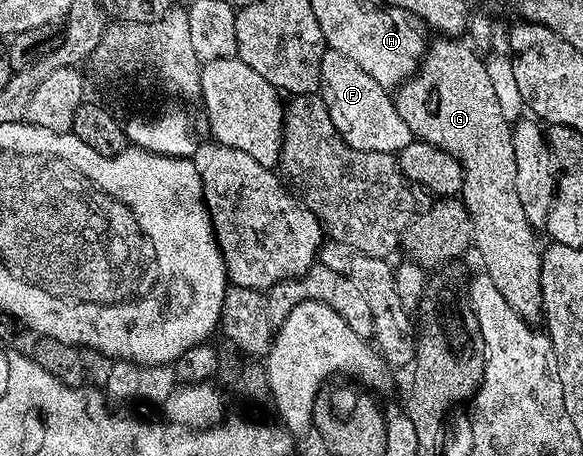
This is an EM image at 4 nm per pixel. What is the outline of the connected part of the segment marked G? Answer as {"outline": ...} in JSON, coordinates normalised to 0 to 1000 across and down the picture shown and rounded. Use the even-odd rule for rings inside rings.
{"outline":[[[751,79],[746,92],[739,90],[731,105],[731,125],[724,129],[717,143],[717,156],[681,191],[679,204],[674,208],[676,235],[679,246],[686,246],[686,254],[693,263],[693,272],[700,272],[700,281],[710,292],[712,305],[734,316],[748,316],[748,325],[762,325],[762,333],[768,333],[792,364],[796,373],[796,404],[789,441],[799,450],[799,463],[806,476],[810,491],[810,509],[813,511],[811,546],[820,546],[820,566],[827,572],[825,590],[840,607],[844,623],[851,623],[851,634],[858,638],[858,649],[864,649],[864,658],[871,658],[871,667],[878,667],[878,684],[890,689],[897,702],[916,711],[931,695],[930,686],[930,625],[926,623],[926,596],[930,594],[930,553],[931,542],[923,539],[923,522],[918,498],[906,491],[906,474],[899,474],[899,456],[892,450],[892,430],[885,430],[885,325],[882,322],[882,279],[877,268],[864,254],[864,246],[858,239],[858,228],[851,221],[851,200],[844,195],[844,175],[837,167],[837,149],[832,134],[823,125],[818,127],[815,103],[801,96],[798,101],[792,88],[779,79]]]}

